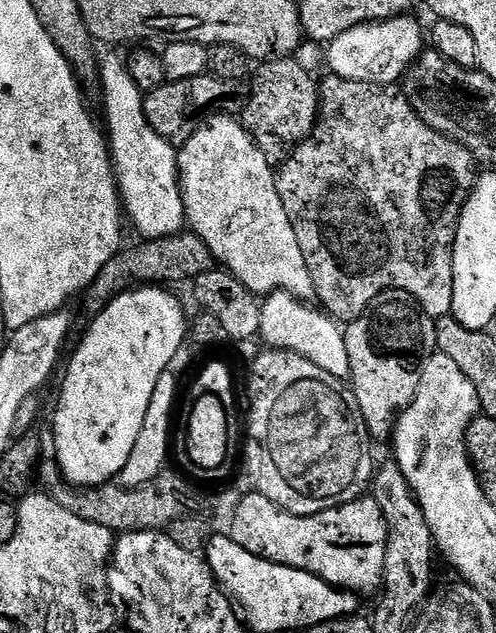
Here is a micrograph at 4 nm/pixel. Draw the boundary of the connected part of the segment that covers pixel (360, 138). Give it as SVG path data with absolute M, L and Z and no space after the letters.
M327 74L321 80L321 107L319 109L319 123L315 126L313 138L308 138L298 145L286 157L287 165L277 172L277 183L281 202L291 219L293 230L297 234L297 242L301 242L301 250L307 258L307 265L311 270L311 277L315 282L318 299L323 299L326 311L340 322L357 320L369 311L372 304L378 300L382 292L408 292L417 298L417 302L430 316L447 318L451 316L451 307L455 297L455 271L453 258L455 257L455 231L459 229L459 219L467 199L475 189L477 179L477 161L475 155L456 140L430 127L411 105L406 91L394 84L370 84L346 80L334 74Z

